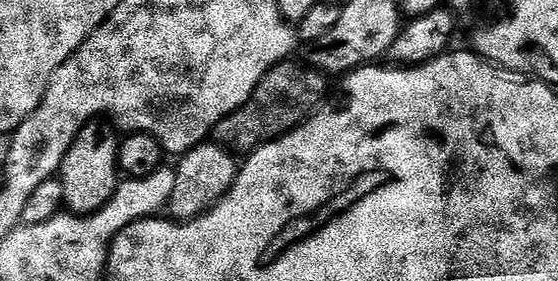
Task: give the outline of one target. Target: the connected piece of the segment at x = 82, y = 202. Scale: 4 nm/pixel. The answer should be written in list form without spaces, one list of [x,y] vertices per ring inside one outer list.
[[[95,120],[89,122],[76,136],[72,148],[62,161],[60,181],[64,188],[65,209],[71,214],[79,216],[94,214],[118,190],[120,171],[118,168],[118,144],[120,134],[109,121]]]

